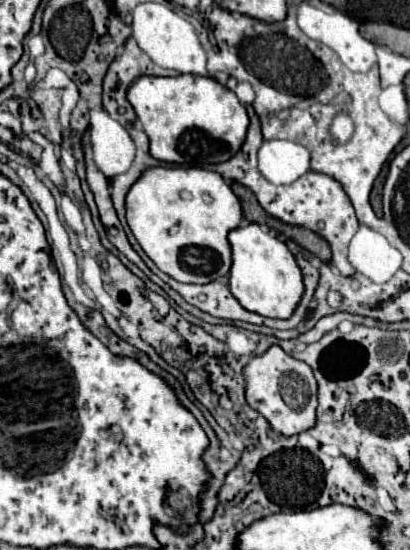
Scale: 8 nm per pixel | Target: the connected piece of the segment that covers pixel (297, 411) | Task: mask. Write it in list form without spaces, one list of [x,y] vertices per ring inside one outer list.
[[[272,346],[266,354],[250,360],[244,376],[248,404],[258,410],[278,434],[294,436],[316,424],[316,378],[306,362],[292,358],[280,346]]]

